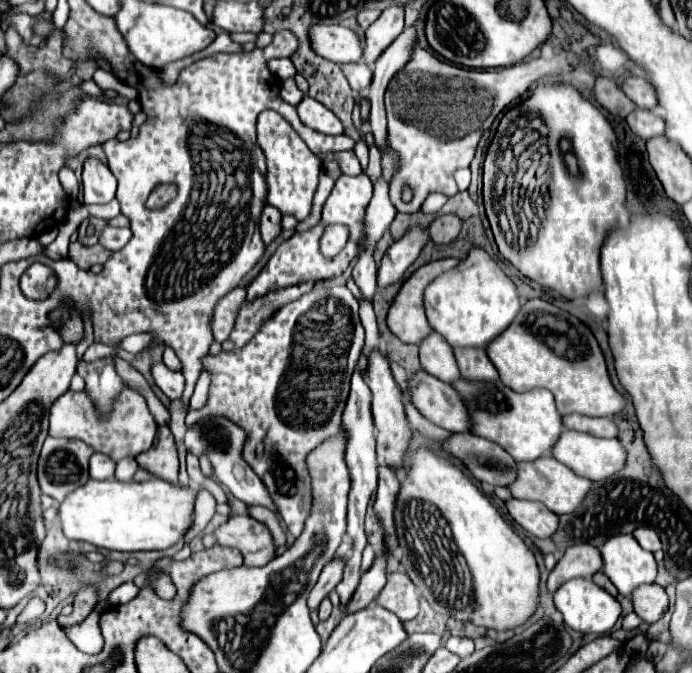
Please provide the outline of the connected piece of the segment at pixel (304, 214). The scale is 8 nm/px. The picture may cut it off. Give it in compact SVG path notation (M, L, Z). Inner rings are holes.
M264 110L258 116L256 130L258 130L258 146L262 148L268 166L266 202L278 208L282 214L290 214L300 222L306 220L312 212L312 200L322 172L322 160L314 152L310 152L304 140L300 140L300 136L292 130L292 126L272 110Z

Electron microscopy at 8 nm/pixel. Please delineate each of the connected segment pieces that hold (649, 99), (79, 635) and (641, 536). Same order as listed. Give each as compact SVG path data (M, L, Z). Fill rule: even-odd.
M628 76L628 78L622 80L620 88L634 104L638 104L638 108L648 108L650 110L650 108L656 106L656 92L646 78Z
M98 602L96 608L90 612L90 616L86 620L82 620L80 624L68 626L64 628L64 634L68 638L72 638L72 642L78 646L78 649L87 654L98 654L104 646L104 640L98 628L98 618L100 614L106 610L106 602Z
M636 528L634 538L636 538L638 544L640 544L644 550L648 550L648 552L656 552L656 550L662 548L662 542L660 542L658 534L656 534L654 530L650 530L650 528Z

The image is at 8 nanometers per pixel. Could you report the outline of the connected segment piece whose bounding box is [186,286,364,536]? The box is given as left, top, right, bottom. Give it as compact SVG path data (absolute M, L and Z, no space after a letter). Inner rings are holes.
M330 286L330 288L314 288L302 298L284 304L280 310L276 310L276 314L272 314L262 322L252 340L242 348L228 352L220 350L218 354L206 354L202 358L204 370L210 374L208 402L200 410L188 410L186 424L190 426L204 416L222 414L226 418L232 418L246 430L248 438L244 444L244 460L268 488L272 500L276 502L278 514L282 516L292 536L300 536L312 502L306 456L324 438L338 432L342 422L340 420L342 410L350 390L350 376L360 360L362 348L364 348L364 328L358 316L356 298L346 286ZM320 304L324 304L324 312L318 312L316 306Z

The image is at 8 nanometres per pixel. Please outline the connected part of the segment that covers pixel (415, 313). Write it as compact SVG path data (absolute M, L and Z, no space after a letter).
M456 258L430 262L422 268L418 268L402 284L402 288L400 288L398 296L394 298L394 304L390 306L390 312L388 312L388 326L402 342L420 344L432 332L432 326L428 324L426 312L424 312L424 290L436 276L452 270L458 262L460 260L456 260Z

